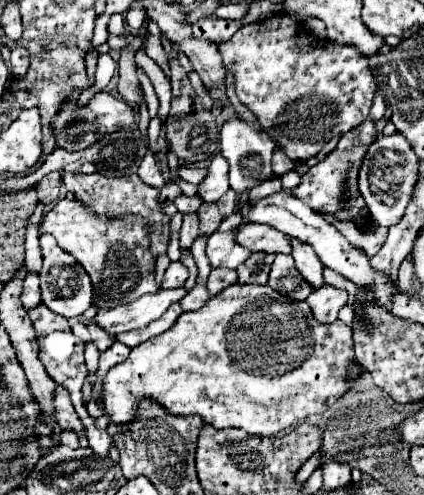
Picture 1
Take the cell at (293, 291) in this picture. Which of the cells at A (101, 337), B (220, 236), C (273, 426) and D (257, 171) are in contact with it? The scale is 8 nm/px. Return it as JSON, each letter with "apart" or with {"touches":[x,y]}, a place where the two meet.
{"A":"apart","B":"apart","C":{"touches":[284,295]},"D":"apart"}

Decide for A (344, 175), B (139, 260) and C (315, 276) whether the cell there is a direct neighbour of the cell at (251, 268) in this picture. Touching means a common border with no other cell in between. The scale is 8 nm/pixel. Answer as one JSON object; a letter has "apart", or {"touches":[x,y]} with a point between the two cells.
{"A":"apart","B":"apart","C":"apart"}

